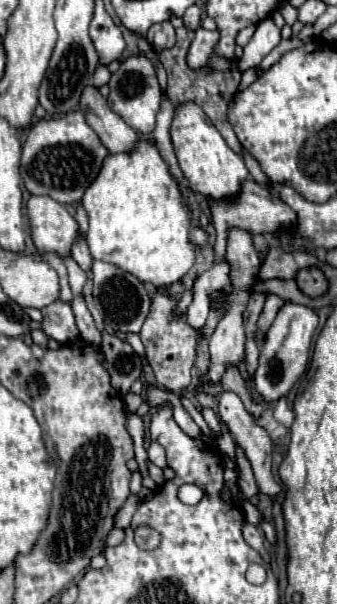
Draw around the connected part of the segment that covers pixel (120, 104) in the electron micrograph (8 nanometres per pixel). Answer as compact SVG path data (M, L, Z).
M130 56L120 64L120 70L112 74L110 82L110 96L108 104L112 112L116 112L130 128L134 128L140 134L150 134L156 124L156 114L160 110L160 86L156 80L156 72L148 58L144 56Z

